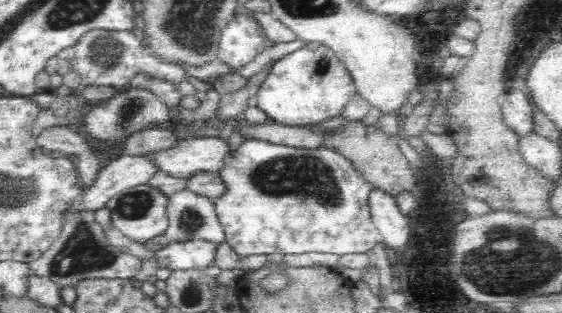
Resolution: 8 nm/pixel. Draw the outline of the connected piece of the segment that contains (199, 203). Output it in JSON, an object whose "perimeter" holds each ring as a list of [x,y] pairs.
{"perimeter":[[[188,189],[168,196],[168,229],[163,236],[170,242],[204,240],[225,243],[225,233],[214,208],[214,201]]]}

